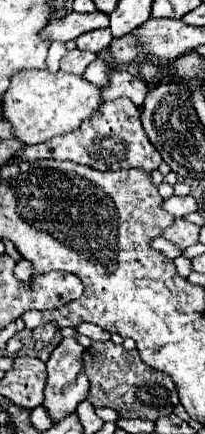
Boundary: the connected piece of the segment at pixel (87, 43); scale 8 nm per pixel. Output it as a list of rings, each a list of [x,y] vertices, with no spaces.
[[[110,28],[86,32],[86,34],[82,34],[76,42],[78,42],[78,48],[80,48],[80,50],[90,50],[90,52],[98,54],[98,52],[102,52],[104,48],[108,48],[110,42],[112,42]]]

